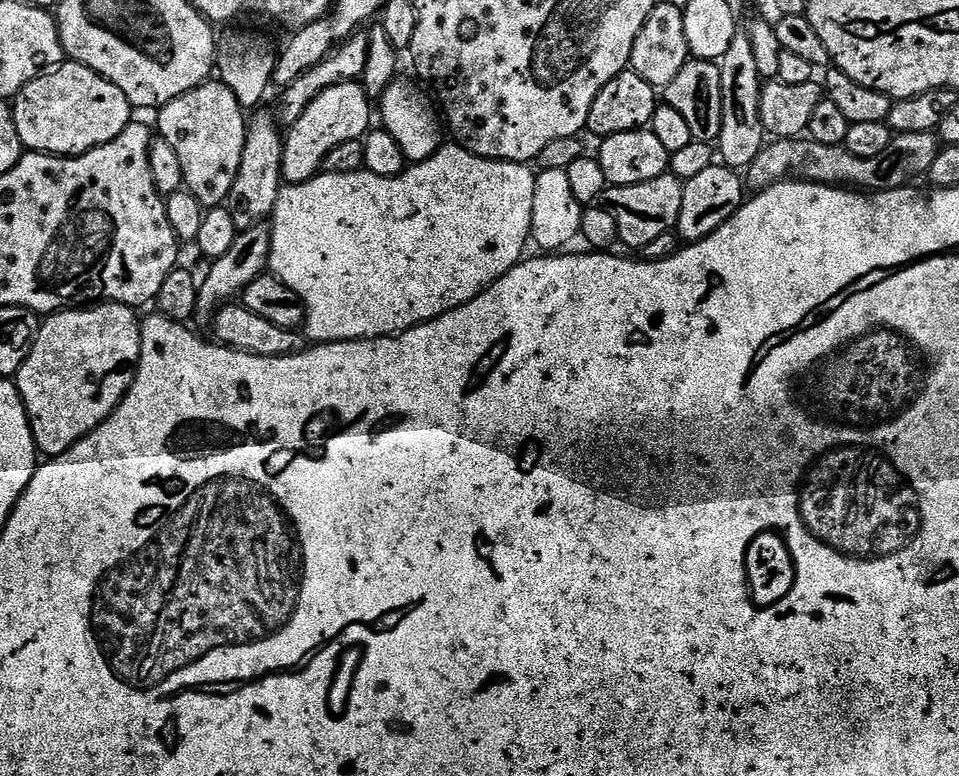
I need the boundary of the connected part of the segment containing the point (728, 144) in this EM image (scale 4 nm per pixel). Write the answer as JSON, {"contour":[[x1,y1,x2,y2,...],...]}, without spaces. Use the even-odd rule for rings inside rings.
{"contour":[[737,30,734,42,730,42,730,50,726,50,718,63,722,82,722,130,718,141,718,156,729,168,747,170,766,143,764,123,760,117,762,81,758,74,758,65,754,63,751,35,747,31]]}

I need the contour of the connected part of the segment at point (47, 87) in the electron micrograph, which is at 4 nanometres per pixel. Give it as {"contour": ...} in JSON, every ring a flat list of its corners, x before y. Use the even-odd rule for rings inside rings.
{"contour":[[65,62,43,74,37,80,31,80,16,97,14,97,14,122,18,126,18,138,22,138,28,152,44,152,48,156,80,156,94,150,122,134,127,124,133,123,132,104,104,76,94,70,75,62]]}

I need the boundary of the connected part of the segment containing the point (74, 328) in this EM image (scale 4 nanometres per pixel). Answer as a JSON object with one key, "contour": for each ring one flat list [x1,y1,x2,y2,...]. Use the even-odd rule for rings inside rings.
{"contour":[[100,302,95,306,81,306,75,310,53,312,43,321,43,323,41,323,34,346,30,350,26,362,22,362,22,366,17,370,14,377,15,386,20,392,20,397,24,403,24,409,28,415,30,430,32,431,32,437,36,443,37,453,39,453,41,457,51,458,60,456,66,450,70,450,83,436,94,431,94,429,122,402,122,398,130,390,130,386,134,382,134,378,136,377,136,367,140,365,140,328,142,320,139,315,137,317,136,315,138,315,137,309,130,308,127,304]]}

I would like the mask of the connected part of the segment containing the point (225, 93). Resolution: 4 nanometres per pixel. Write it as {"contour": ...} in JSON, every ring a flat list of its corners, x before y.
{"contour":[[212,78,199,84,194,90,174,98,174,102,165,104,159,109,158,116,160,116,159,139,170,142,170,147,178,153,186,191,193,195,205,210,221,207,234,186,234,178,238,178,238,166,242,166,242,150,248,133,246,112,240,107,238,98,234,98,233,92,225,84,220,83,219,79]]}

